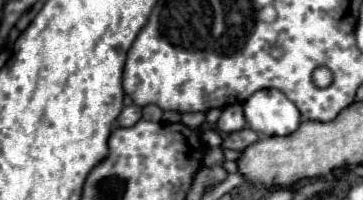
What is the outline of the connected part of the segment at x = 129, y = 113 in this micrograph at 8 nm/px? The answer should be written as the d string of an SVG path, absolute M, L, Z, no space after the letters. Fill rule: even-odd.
M126 106L122 114L118 116L118 126L134 126L142 118L142 108L140 106Z

